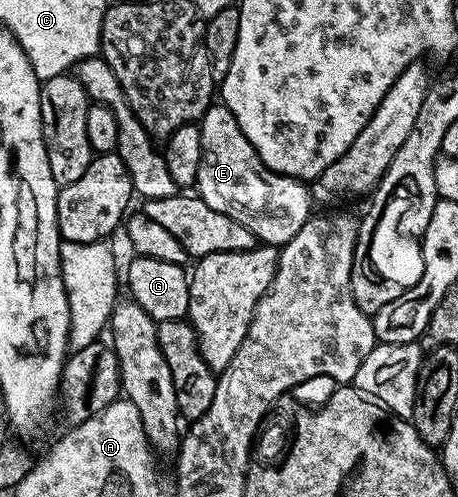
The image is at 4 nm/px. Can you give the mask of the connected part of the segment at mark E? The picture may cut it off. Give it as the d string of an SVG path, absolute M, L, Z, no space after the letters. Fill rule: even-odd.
M212 104L198 125L199 135L202 136L202 161L196 177L197 195L216 212L228 215L249 228L250 232L255 234L257 241L263 245L279 248L292 240L301 231L302 225L308 222L312 212L310 208L312 209L314 203L309 185L298 178L282 176L266 168L228 106Z

